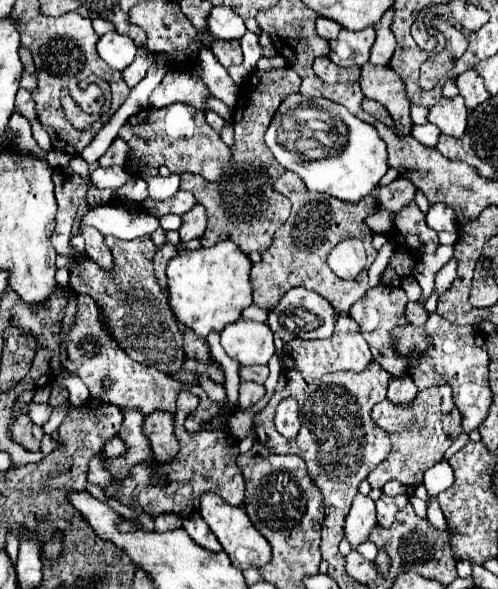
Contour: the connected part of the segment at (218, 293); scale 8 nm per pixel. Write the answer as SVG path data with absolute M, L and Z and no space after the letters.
M230 238L220 240L216 246L198 250L178 250L166 268L170 306L178 322L192 328L200 338L212 330L222 330L226 324L236 322L244 308L252 304L252 262Z

